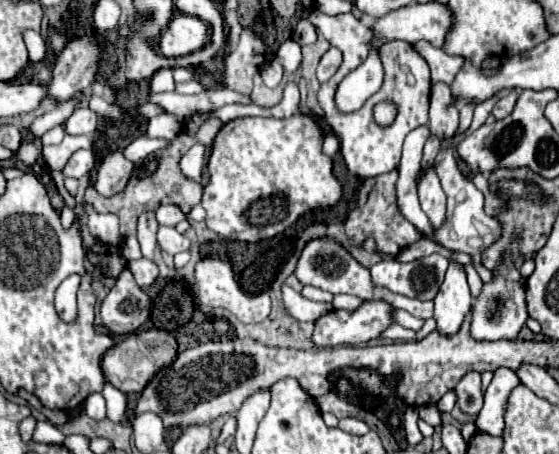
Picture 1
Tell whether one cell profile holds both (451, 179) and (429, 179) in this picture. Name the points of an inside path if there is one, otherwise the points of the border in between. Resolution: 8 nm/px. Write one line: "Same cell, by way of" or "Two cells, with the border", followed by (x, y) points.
Two cells, with the border (433, 229), (442, 226), (447, 210), (447, 196), (434, 167)

